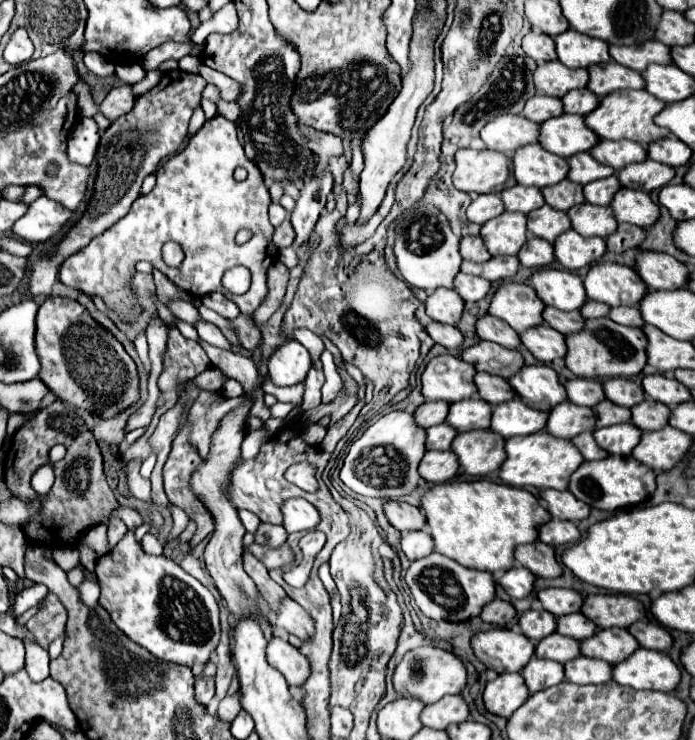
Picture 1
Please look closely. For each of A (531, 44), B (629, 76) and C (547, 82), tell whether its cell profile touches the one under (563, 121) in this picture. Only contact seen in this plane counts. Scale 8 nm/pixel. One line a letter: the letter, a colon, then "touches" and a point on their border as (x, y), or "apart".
A: apart
B: apart
C: apart

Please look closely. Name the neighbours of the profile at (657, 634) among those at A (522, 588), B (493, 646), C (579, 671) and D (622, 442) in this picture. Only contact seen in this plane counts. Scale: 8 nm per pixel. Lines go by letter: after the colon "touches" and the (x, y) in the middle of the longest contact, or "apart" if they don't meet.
A: apart
B: apart
C: apart
D: apart

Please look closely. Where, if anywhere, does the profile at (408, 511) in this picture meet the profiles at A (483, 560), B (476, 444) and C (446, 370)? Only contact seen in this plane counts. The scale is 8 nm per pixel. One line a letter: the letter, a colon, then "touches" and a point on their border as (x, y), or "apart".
A: touches (425, 517)
B: apart
C: apart

